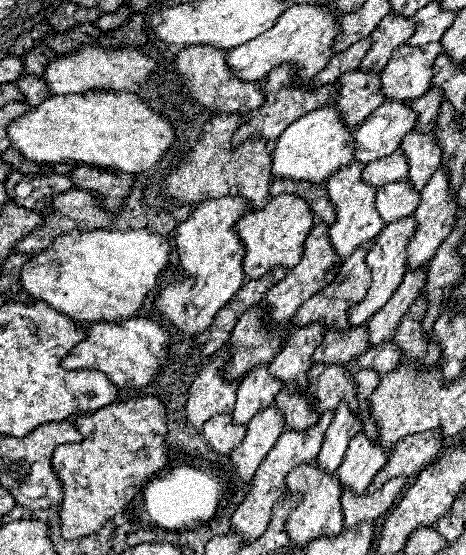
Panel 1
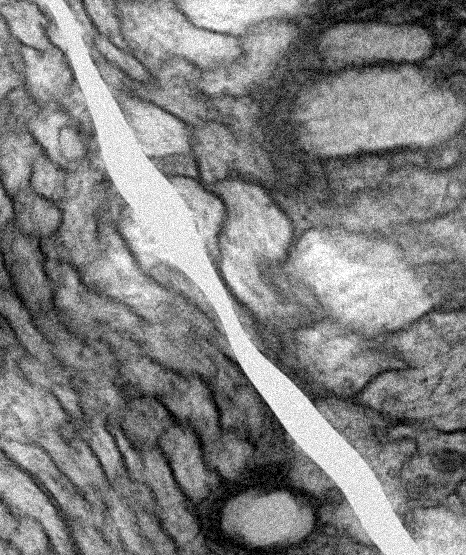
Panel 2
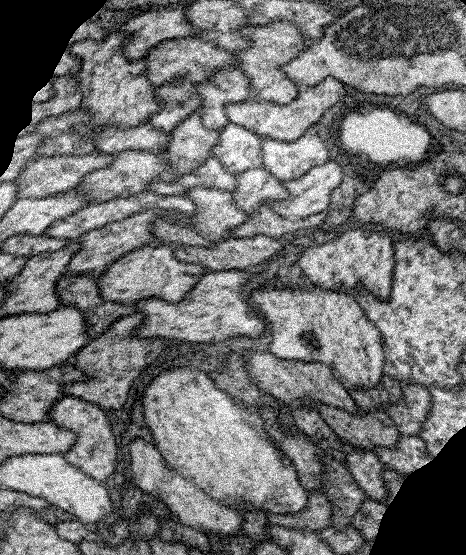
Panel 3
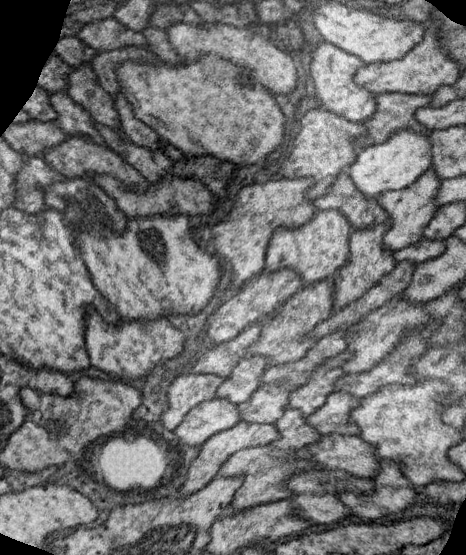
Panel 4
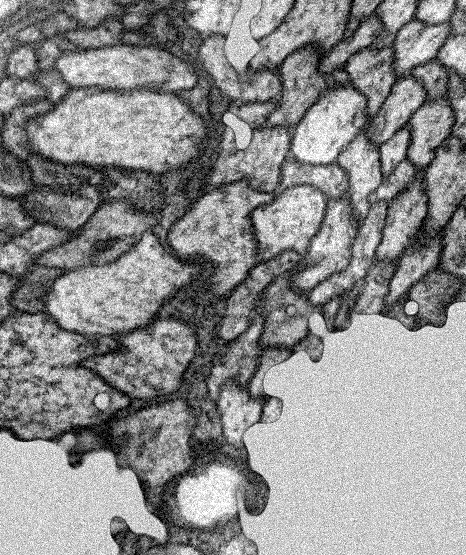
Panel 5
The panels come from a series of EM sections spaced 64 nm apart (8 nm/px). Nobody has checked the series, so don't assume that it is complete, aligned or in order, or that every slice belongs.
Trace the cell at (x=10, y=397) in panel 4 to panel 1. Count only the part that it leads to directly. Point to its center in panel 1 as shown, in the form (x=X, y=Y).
(x=25, y=463)

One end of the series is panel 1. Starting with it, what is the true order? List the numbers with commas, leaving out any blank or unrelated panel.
1, 2, 5, 3, 4

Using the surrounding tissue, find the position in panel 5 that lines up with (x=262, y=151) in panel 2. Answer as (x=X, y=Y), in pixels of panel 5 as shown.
(x=207, y=162)

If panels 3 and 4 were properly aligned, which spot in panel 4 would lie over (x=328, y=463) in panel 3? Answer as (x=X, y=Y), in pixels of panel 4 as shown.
(x=101, y=113)

